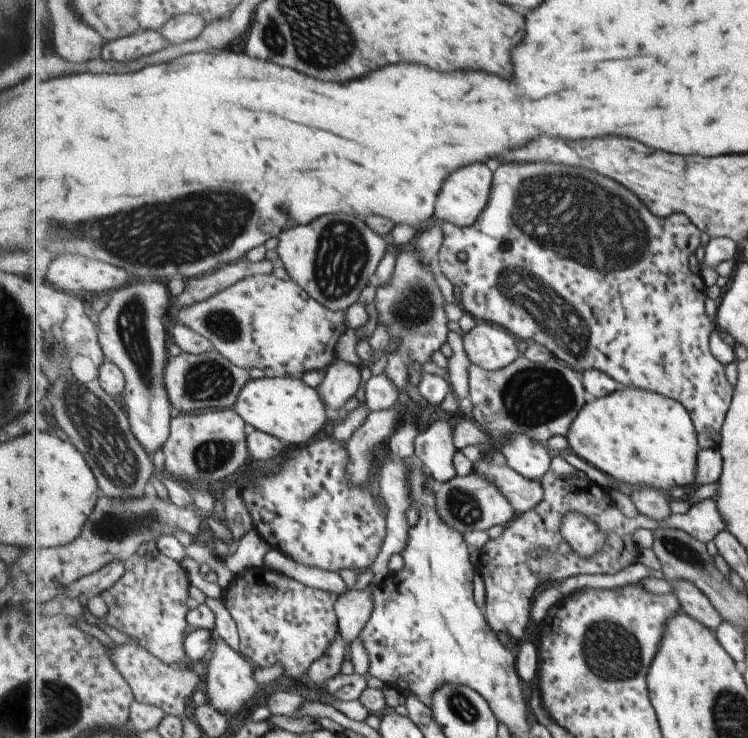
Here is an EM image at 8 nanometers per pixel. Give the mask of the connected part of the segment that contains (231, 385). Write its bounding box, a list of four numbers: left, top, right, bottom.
[165,348,250,413]

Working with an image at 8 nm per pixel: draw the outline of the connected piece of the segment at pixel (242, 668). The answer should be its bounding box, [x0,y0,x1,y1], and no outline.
[206,637,259,719]

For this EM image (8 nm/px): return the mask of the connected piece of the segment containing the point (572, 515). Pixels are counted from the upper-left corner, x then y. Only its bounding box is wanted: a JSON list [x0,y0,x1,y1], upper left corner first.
[561,511,607,559]

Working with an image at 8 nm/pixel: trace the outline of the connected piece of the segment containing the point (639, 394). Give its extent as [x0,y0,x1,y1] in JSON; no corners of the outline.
[565,386,702,492]

